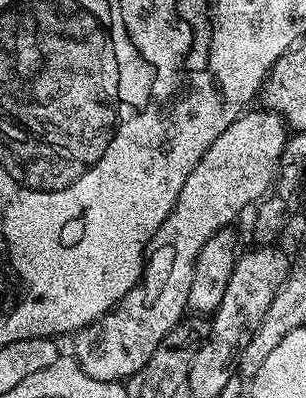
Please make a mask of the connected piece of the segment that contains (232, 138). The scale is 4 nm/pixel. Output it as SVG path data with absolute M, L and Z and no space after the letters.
M260 111L242 113L211 147L203 154L203 159L195 163L195 171L187 175L187 183L183 183L183 191L179 191L177 205L163 219L159 231L148 243L148 253L145 259L145 269L141 273L141 280L123 299L118 301L114 309L108 309L95 323L91 323L85 329L77 330L72 338L72 356L79 367L91 379L103 379L104 381L129 380L151 355L155 355L155 347L159 347L165 341L165 336L178 325L186 316L189 308L189 296L191 295L191 279L195 275L195 261L199 259L201 248L207 239L214 237L221 229L228 229L234 223L233 220L244 211L245 208L256 206L261 198L269 192L273 178L277 175L277 161L283 155L283 147L287 136L285 120L278 113Z

